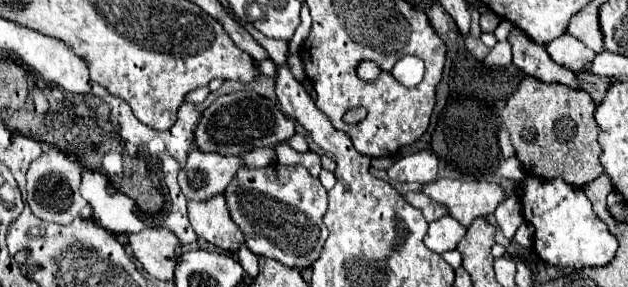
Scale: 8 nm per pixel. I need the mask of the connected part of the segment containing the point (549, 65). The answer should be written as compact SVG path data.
M511 28L507 36L511 48L513 48L513 64L523 70L525 74L541 80L541 82L557 82L565 84L569 88L579 88L579 80L575 72L569 72L567 68L555 64L547 50L541 48L539 44L533 44L525 32L519 28Z

